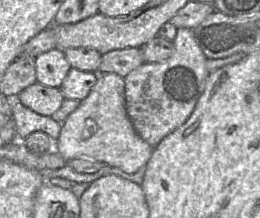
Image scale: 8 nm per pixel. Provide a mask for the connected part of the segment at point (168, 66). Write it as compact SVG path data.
M177 28L174 53L170 58L159 63L143 63L131 71L125 79L125 104L127 114L134 129L153 148L168 134L181 126L193 112L201 96L210 71L206 68L207 57L190 28Z

